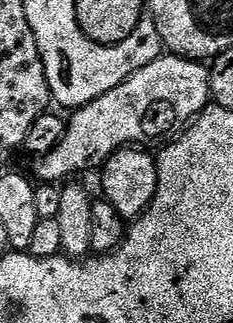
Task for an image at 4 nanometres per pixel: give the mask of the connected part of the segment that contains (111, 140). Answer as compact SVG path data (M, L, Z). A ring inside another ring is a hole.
M163 55L157 57L148 67L140 67L120 87L112 87L100 99L83 105L69 114L66 134L52 151L41 154L34 165L33 176L42 183L62 183L73 173L82 173L89 165L101 167L116 151L127 147L161 147L183 132L195 119L202 116L206 106L211 104L210 71L201 61L190 61L187 57Z

